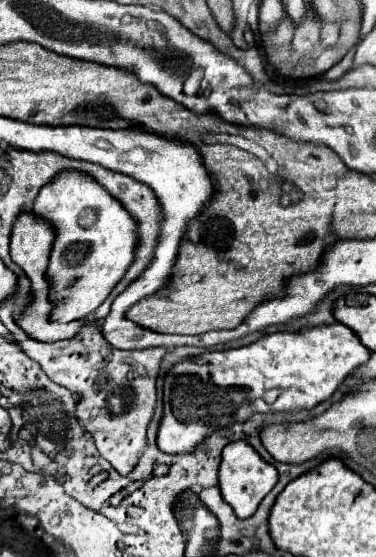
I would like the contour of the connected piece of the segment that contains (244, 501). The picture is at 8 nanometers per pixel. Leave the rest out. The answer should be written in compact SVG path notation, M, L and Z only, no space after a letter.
M243 441L229 443L223 449L221 457L223 457L221 459L221 469L219 469L221 495L233 507L233 511L239 519L247 519L257 511L257 505L261 503L261 499L275 487L275 483L279 479L277 469L273 465L265 463L261 459L261 455L249 443L243 443Z

